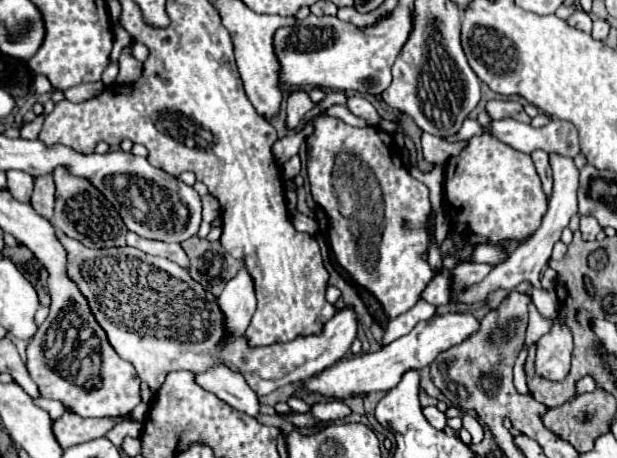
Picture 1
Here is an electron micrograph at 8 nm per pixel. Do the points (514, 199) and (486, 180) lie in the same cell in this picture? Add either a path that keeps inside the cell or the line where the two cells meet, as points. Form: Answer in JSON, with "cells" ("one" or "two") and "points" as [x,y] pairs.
{"cells":"one","points":[[496,196]]}

